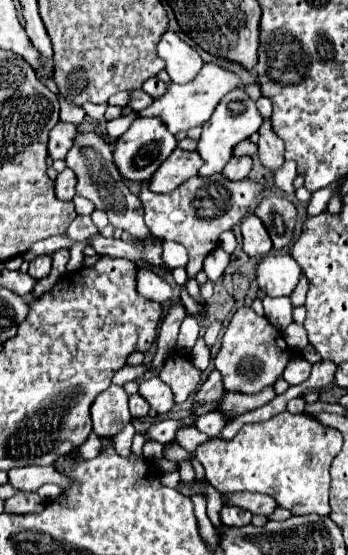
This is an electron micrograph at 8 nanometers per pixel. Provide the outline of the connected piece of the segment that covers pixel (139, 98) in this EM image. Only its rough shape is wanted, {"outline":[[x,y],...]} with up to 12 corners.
{"outline":[[142,88],[132,90],[132,110],[150,106],[154,98]]}

